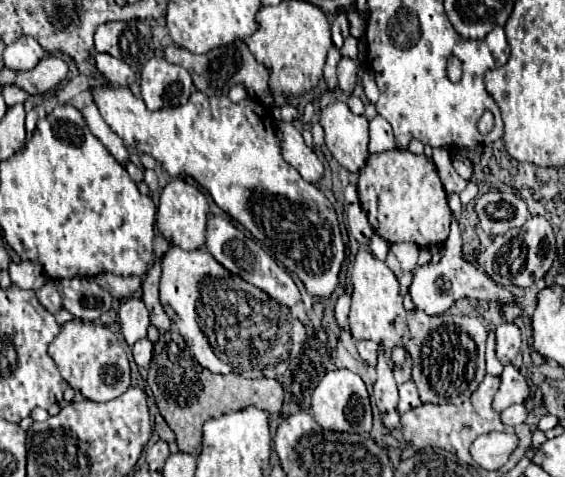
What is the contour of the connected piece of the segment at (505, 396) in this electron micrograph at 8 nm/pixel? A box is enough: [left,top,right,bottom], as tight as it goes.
[493,365,529,413]

